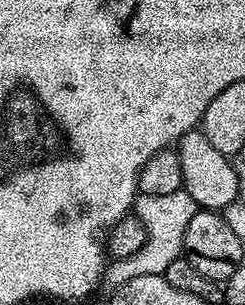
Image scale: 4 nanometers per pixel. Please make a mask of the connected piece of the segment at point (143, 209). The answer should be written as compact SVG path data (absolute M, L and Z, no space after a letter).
M185 188L174 193L164 193L163 196L139 194L135 198L133 212L145 227L145 243L139 252L131 257L113 260L104 272L104 281L112 289L122 287L135 277L163 275L172 261L181 258L184 232L196 212L200 209L198 203L192 201Z

